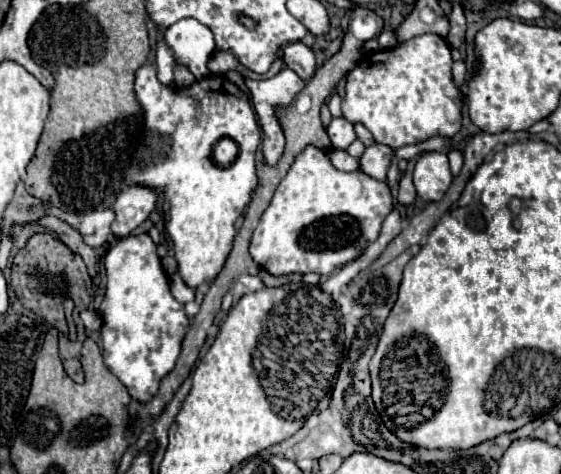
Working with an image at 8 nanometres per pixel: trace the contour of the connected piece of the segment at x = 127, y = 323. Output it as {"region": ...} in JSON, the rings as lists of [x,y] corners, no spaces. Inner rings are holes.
{"region":[[[147,233],[119,239],[117,245],[113,245],[105,255],[105,273],[107,289],[99,307],[103,319],[103,327],[99,331],[103,341],[103,363],[127,387],[131,399],[145,403],[153,399],[159,389],[159,381],[175,367],[175,361],[181,351],[181,341],[189,329],[185,305],[171,295],[169,279],[161,267],[157,247]]]}

